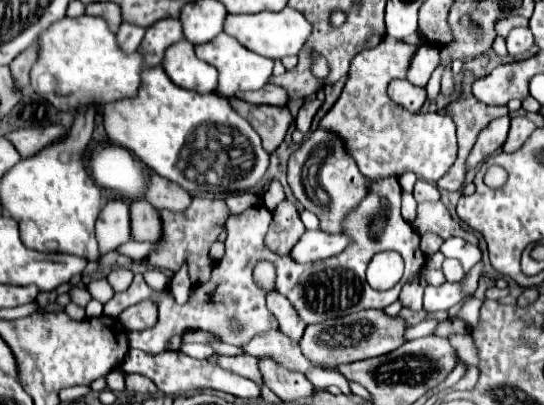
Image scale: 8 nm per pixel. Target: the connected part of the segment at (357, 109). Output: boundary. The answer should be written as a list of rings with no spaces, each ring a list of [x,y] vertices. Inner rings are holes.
[[[385,36],[379,46],[359,52],[351,60],[349,76],[339,100],[319,122],[319,128],[333,130],[333,134],[341,136],[345,150],[349,150],[349,156],[367,178],[415,172],[423,180],[437,182],[457,158],[455,124],[449,116],[439,112],[409,114],[409,110],[397,106],[385,92],[385,84],[396,78],[406,78],[415,50],[415,46]]]

